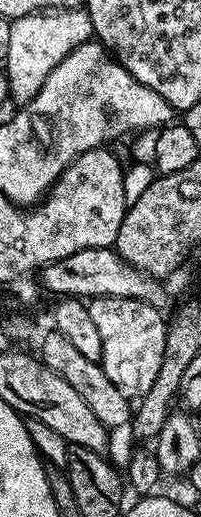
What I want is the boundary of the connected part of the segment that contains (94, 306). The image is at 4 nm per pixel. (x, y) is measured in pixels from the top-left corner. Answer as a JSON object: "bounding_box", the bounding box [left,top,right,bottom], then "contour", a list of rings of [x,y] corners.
{"bounding_box":[89,295,167,397],"contour":[[[99,295],[89,300],[90,316],[96,324],[96,330],[100,332],[100,345],[102,346],[102,368],[108,373],[108,381],[120,389],[128,397],[141,397],[156,381],[160,373],[160,365],[164,361],[164,349],[166,348],[167,320],[162,319],[163,312],[157,307],[148,305],[139,299],[128,297],[108,297]]]}

